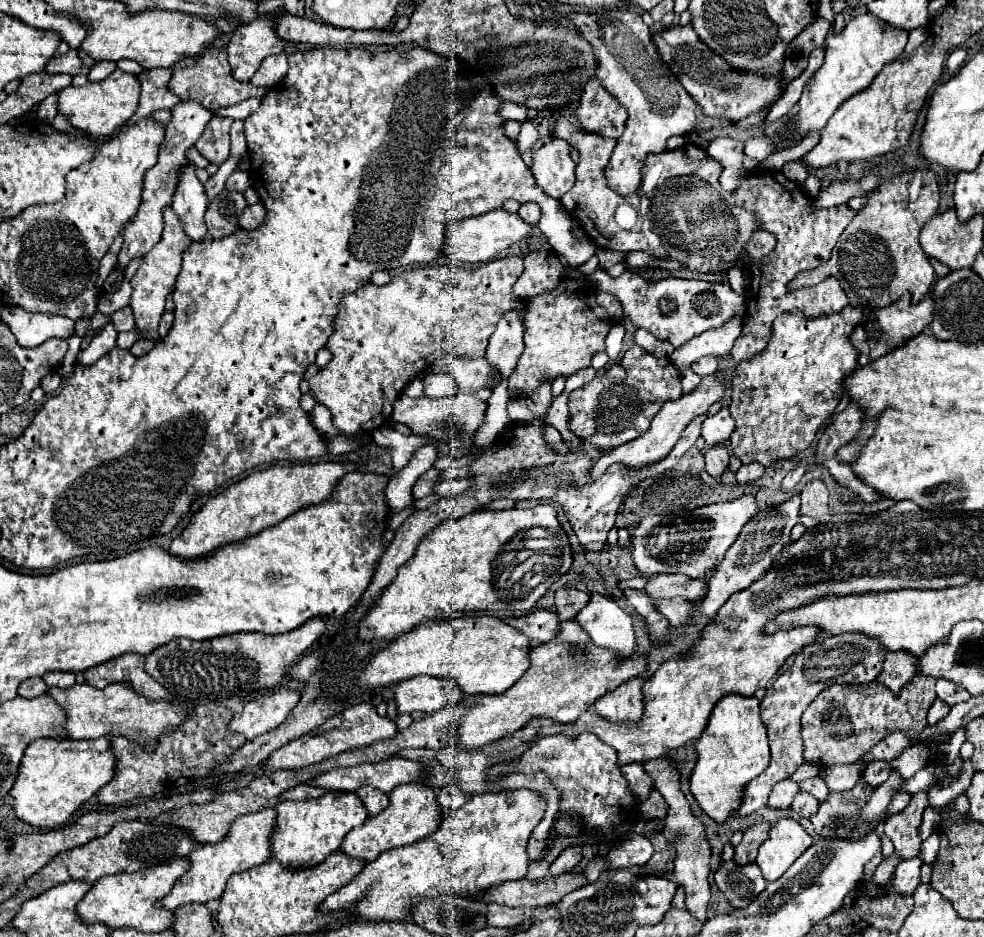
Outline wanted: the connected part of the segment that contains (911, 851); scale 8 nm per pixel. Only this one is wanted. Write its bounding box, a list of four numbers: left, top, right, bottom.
[885,789,927,859]

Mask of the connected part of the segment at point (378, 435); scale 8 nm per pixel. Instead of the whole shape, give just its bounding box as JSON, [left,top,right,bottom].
[373,427,431,469]

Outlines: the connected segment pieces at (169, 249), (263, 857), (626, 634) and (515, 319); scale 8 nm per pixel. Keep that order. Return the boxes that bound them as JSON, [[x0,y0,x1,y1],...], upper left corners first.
[[131,207,191,339],[157,807,275,911],[575,593,637,659],[487,311,523,377]]

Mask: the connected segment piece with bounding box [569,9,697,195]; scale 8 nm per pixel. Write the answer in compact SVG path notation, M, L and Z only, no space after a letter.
M613 9L605 13L571 13L569 19L593 47L597 61L595 77L629 113L625 133L619 137L605 175L615 193L631 195L641 183L641 169L647 155L665 151L671 137L695 131L695 99L687 95L667 63L661 61L651 31L641 21L639 13Z

